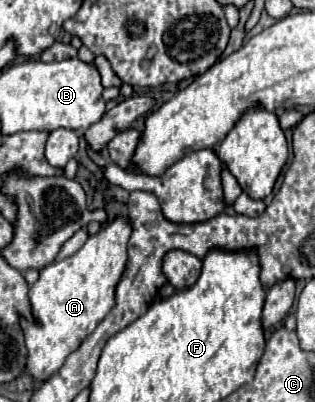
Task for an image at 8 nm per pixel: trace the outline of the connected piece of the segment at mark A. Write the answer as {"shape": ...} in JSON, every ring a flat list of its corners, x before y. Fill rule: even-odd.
{"shape":[[115,216,97,234,89,236,79,252,61,262,53,262,39,272,39,280,29,290,29,302,39,326,21,320,29,350,27,370,39,382,57,372,65,364,67,356,81,346,81,342,113,308,115,288,127,268,129,234,131,220]]}

